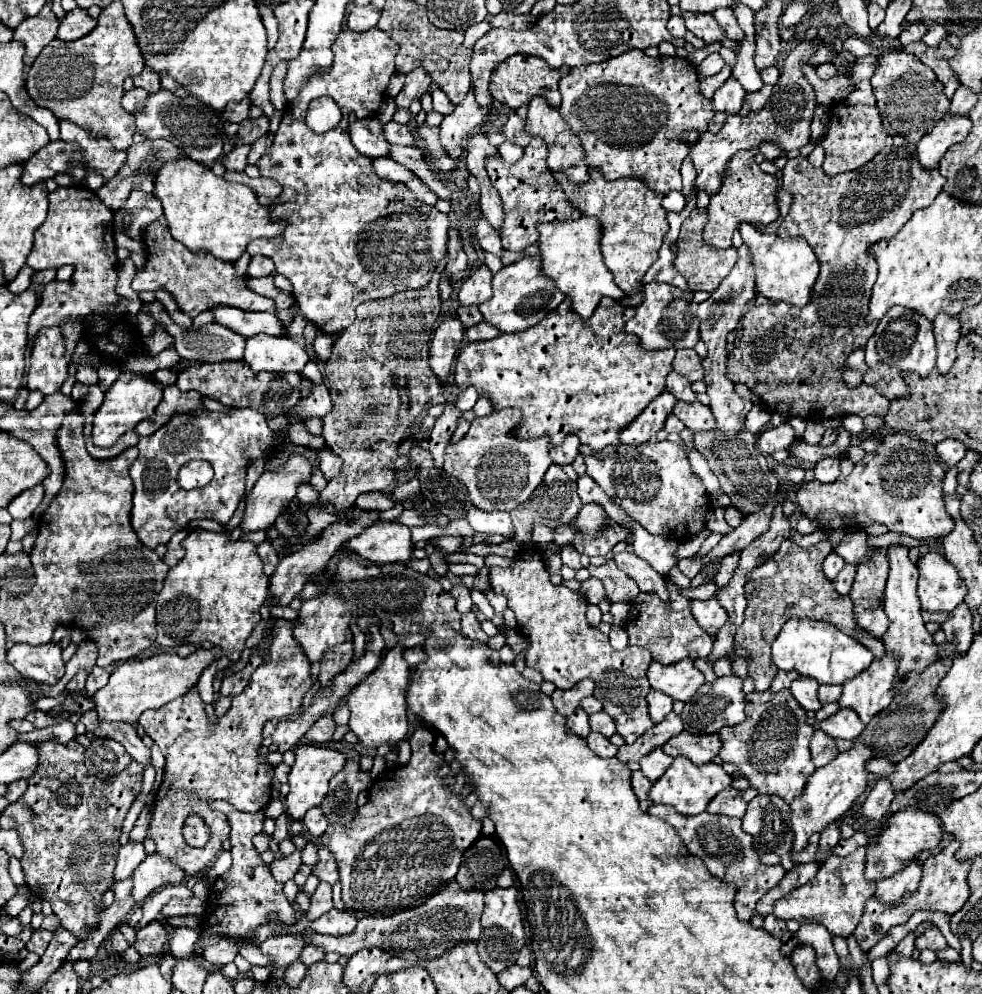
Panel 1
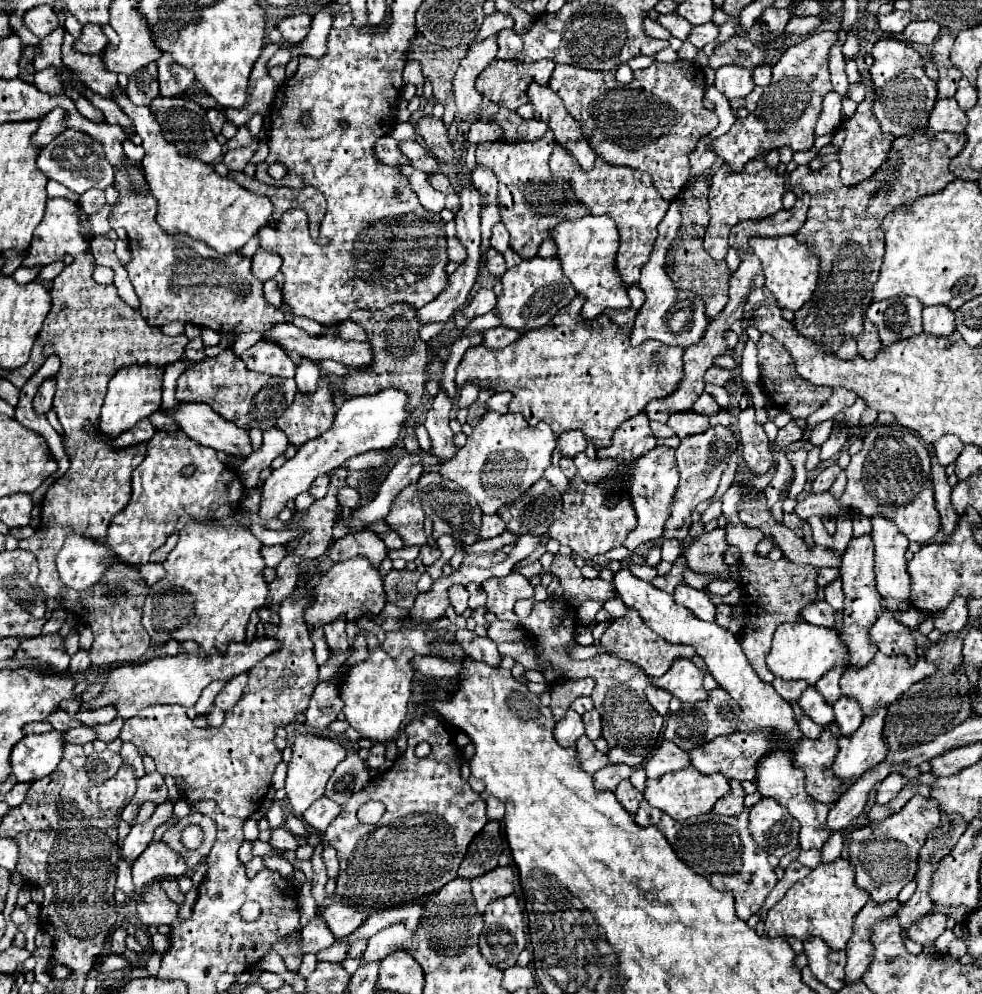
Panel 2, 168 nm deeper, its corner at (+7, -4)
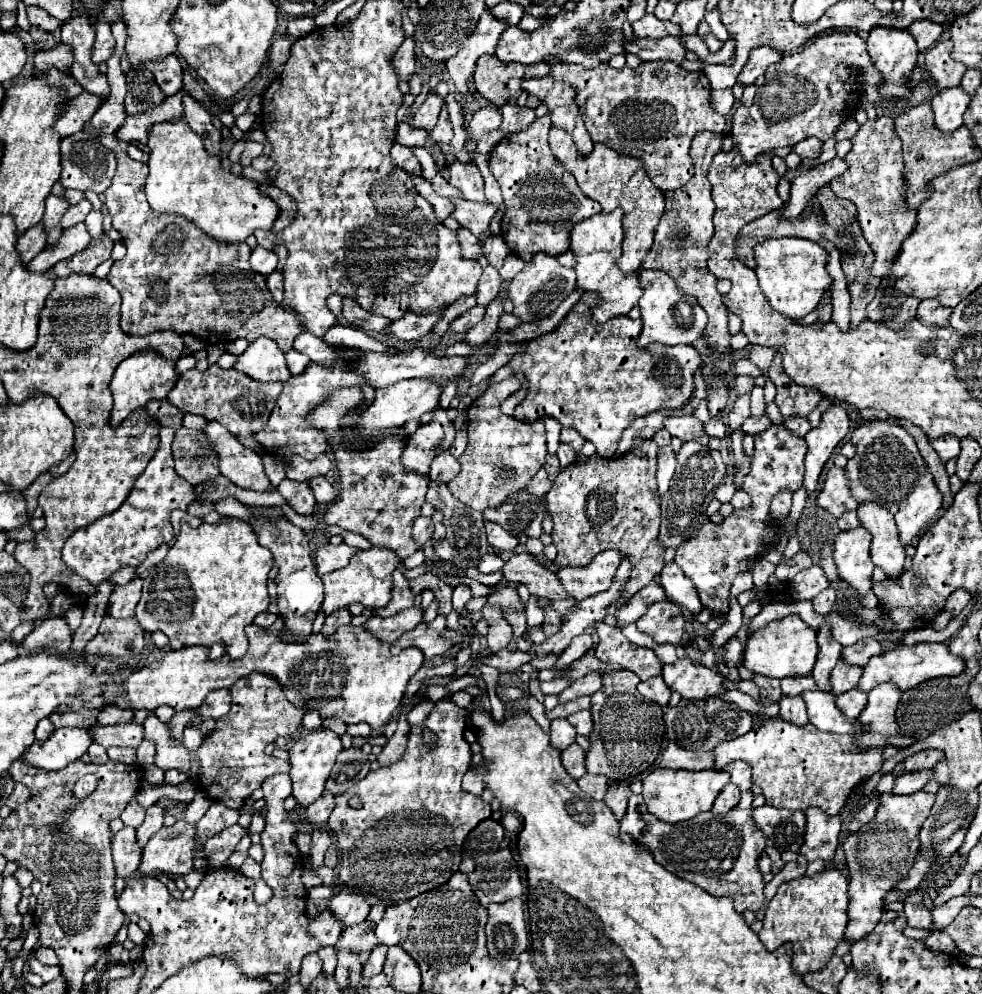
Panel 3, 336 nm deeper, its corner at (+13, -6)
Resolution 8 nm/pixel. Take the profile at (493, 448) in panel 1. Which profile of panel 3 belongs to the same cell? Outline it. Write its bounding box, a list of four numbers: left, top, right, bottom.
[448,399,546,511]

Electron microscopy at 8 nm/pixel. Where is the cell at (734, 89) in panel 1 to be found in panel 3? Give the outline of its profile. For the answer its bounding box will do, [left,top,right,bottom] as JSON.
[738,45,784,85]

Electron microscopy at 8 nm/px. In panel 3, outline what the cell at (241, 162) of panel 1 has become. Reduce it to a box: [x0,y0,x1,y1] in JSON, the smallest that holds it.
[240,141,264,167]

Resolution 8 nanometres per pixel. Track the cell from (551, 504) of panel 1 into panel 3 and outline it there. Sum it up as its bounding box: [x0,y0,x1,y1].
[484,491,542,537]

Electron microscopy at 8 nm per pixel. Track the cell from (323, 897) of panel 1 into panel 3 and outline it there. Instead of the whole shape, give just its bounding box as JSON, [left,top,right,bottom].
[310,829,332,869]

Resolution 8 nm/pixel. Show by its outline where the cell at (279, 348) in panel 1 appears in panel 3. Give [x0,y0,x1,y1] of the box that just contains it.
[236,337,292,383]

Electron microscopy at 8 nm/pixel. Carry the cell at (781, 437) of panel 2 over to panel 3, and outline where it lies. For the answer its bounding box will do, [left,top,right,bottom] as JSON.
[784,417,812,437]

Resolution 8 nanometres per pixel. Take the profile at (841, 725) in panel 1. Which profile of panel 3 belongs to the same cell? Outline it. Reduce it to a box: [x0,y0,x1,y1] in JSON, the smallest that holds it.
[836,689,868,719]

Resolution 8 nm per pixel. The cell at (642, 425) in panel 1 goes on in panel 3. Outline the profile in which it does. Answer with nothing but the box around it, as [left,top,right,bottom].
[548,441,664,603]

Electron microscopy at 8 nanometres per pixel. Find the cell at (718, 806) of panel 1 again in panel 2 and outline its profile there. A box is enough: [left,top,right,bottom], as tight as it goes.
[712,781,744,815]

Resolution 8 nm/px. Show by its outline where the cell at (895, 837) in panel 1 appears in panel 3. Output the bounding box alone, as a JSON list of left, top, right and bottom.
[844,791,934,943]

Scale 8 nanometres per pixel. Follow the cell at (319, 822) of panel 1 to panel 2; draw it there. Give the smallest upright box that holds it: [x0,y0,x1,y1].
[302,797,342,831]

